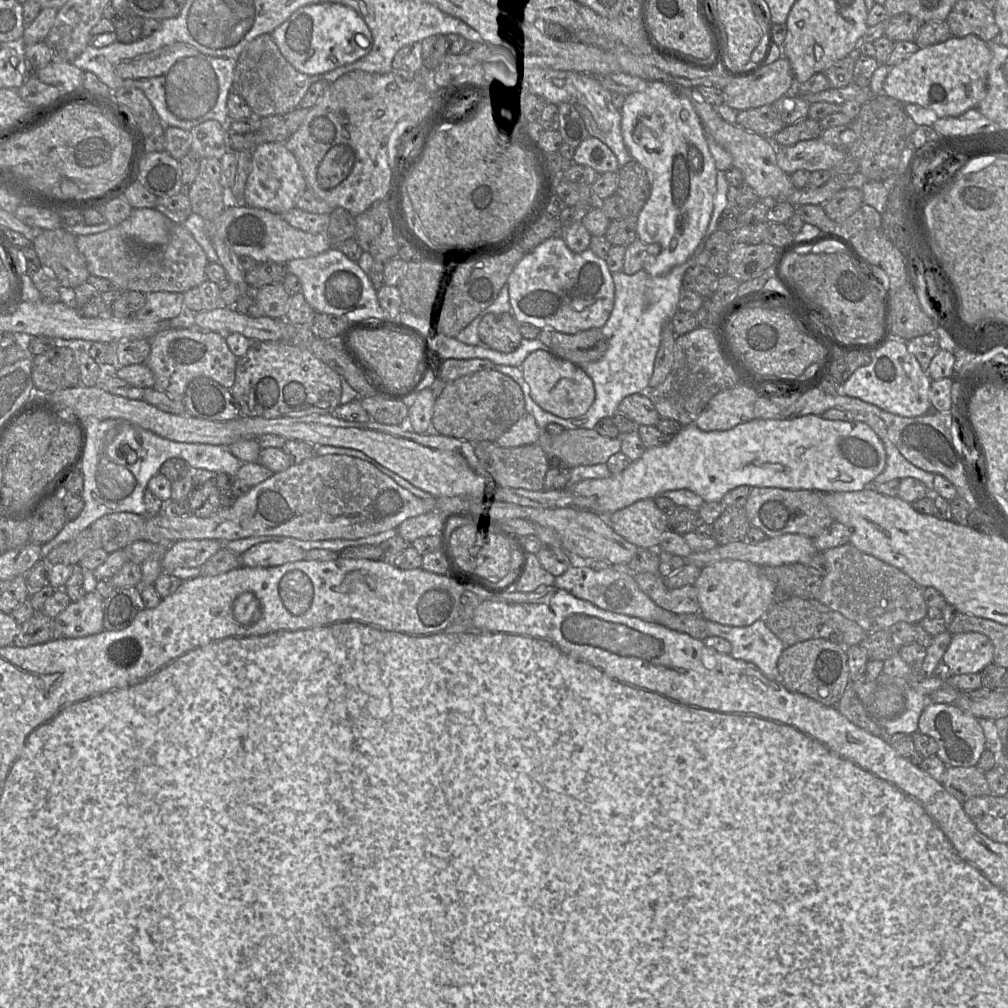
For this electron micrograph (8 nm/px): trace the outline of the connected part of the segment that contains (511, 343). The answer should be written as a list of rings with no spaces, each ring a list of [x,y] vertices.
[[[513,311],[512,314],[508,312],[486,314],[479,324],[478,334],[485,347],[502,353],[513,352],[523,338]]]

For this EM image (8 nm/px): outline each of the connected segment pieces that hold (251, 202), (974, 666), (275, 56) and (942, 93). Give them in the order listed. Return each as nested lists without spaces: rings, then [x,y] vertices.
[[[262,142],[253,150],[252,169],[243,196],[243,202],[247,206],[281,214],[294,208],[297,198],[306,189],[304,175],[285,142]]]
[[[979,632],[952,635],[942,661],[952,675],[980,673],[993,662],[993,644]]]
[[[262,34],[249,42],[234,69],[233,91],[261,117],[286,114],[296,109],[311,84],[311,76],[297,71],[284,58],[271,34]]]
[[[974,35],[952,36],[945,42],[919,48],[910,57],[891,67],[883,84],[883,93],[903,104],[918,104],[931,109],[938,118],[960,116],[976,108],[986,96],[990,62],[991,50],[988,43]]]

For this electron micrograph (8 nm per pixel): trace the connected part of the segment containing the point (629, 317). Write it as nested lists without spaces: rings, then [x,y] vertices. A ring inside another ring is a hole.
[[[698,253],[696,257],[690,257],[685,263],[674,267],[673,269],[671,269],[668,273],[662,275],[662,276],[650,276],[645,270],[641,269],[638,272],[632,274],[632,275],[627,275],[626,273],[624,273],[623,271],[621,272],[615,272],[612,273],[612,279],[614,282],[614,286],[615,286],[615,298],[614,298],[614,306],[612,309],[612,312],[607,320],[607,322],[604,324],[603,327],[601,327],[600,329],[602,330],[602,333],[606,336],[607,340],[608,340],[608,349],[606,351],[606,353],[604,354],[604,356],[599,359],[598,361],[595,362],[590,362],[585,364],[583,367],[581,367],[586,374],[592,379],[593,383],[594,383],[594,388],[595,388],[595,400],[593,402],[593,404],[591,405],[591,407],[589,408],[589,410],[582,416],[577,417],[577,418],[573,418],[573,419],[563,419],[560,418],[558,416],[555,416],[545,410],[543,410],[539,405],[536,404],[536,402],[532,399],[531,397],[531,393],[530,393],[530,388],[527,384],[527,382],[525,381],[524,377],[523,377],[523,372],[521,367],[514,367],[514,366],[507,366],[507,365],[498,365],[496,366],[497,370],[507,376],[509,376],[510,378],[512,378],[521,388],[523,394],[524,394],[524,399],[525,399],[525,405],[526,405],[526,411],[528,413],[530,413],[531,415],[533,415],[533,417],[536,420],[536,423],[539,427],[539,429],[545,429],[546,432],[546,427],[549,424],[555,423],[558,424],[560,426],[562,426],[565,430],[575,430],[575,429],[594,429],[595,425],[597,424],[597,422],[603,418],[612,418],[614,416],[615,413],[617,413],[617,408],[618,405],[620,404],[620,402],[627,396],[632,395],[632,394],[636,394],[636,393],[646,393],[646,391],[648,390],[648,383],[649,380],[653,374],[653,370],[654,370],[654,362],[655,362],[655,358],[661,343],[661,331],[662,331],[662,326],[664,324],[664,322],[668,322],[671,321],[673,316],[675,315],[675,313],[679,310],[678,309],[678,301],[679,301],[679,297],[680,297],[680,292],[682,290],[682,280],[684,277],[684,274],[686,273],[687,269],[690,268],[691,266],[696,265],[695,264],[695,259],[698,257],[698,255],[701,253]]]

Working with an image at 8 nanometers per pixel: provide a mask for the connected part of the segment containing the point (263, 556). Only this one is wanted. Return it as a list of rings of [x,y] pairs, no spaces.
[[[268,541],[256,544],[240,555],[241,566],[263,568],[300,561],[304,557],[304,550],[282,541]]]

